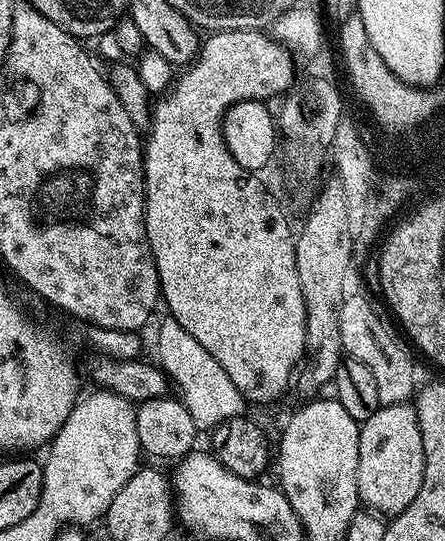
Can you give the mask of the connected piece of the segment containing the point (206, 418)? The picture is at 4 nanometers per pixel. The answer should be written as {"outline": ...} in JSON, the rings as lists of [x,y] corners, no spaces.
{"outline":[[[165,317],[165,320],[157,327],[155,362],[168,375],[176,394],[191,413],[191,421],[195,421],[198,432],[209,433],[221,422],[225,422],[229,418],[239,418],[246,414],[247,400],[241,396],[239,389],[235,389],[231,377],[227,377],[227,369],[223,369],[223,365],[219,365],[219,361],[215,361],[215,357],[211,357],[211,353],[207,353],[207,349],[203,349],[203,345],[199,345],[199,341],[195,341],[195,337],[191,337],[191,333],[187,333],[187,329],[183,329],[183,325],[179,325],[179,321],[175,321],[171,317]]]}

